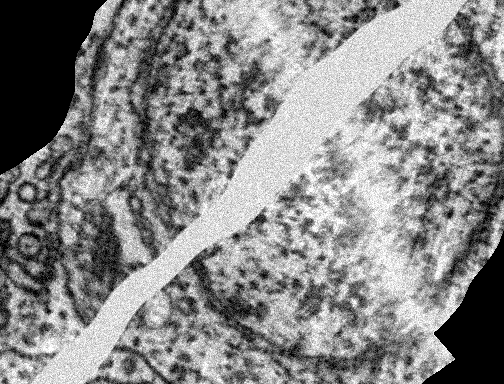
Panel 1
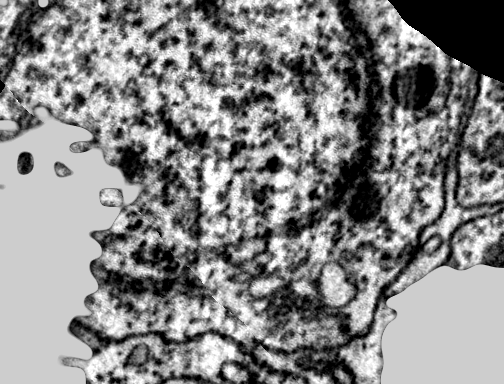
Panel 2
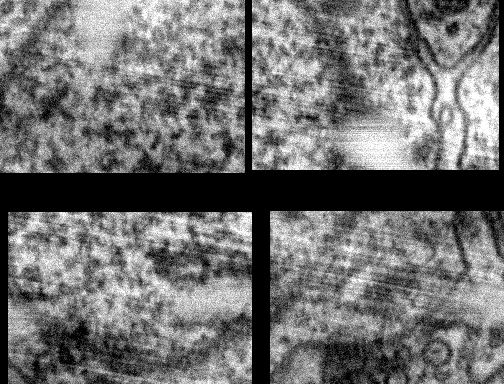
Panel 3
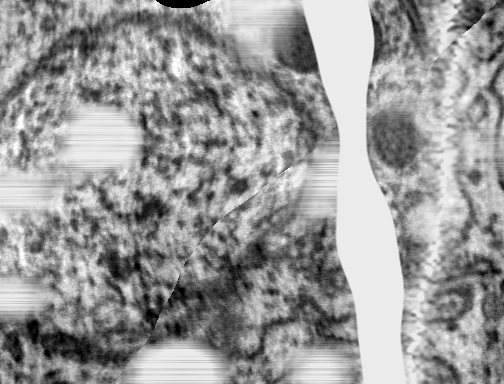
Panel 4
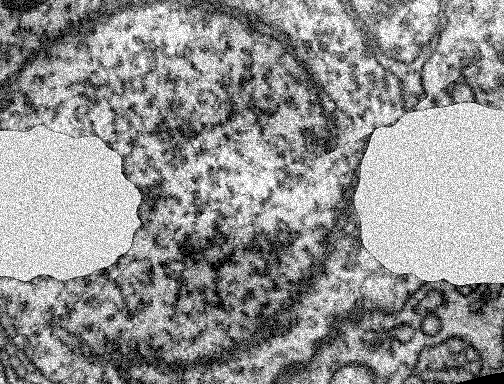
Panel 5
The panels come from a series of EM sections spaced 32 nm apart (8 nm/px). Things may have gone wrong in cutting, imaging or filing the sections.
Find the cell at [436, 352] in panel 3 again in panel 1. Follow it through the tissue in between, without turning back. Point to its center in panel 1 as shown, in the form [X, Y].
[27, 245]

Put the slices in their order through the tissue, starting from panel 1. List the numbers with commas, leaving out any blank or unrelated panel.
1, 5, 3, 2, 4

